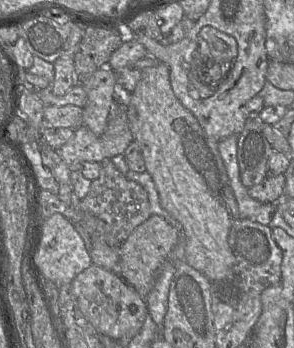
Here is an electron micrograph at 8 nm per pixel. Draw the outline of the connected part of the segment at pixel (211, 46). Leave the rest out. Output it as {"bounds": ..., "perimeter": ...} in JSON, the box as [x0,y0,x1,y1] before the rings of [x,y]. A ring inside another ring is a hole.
{"bounds":[189,26,238,98],"perimeter":[[[205,26],[199,32],[197,51],[194,52],[189,78],[198,89],[200,98],[207,98],[212,96],[217,88],[206,83],[206,73],[214,64],[224,62],[233,61],[231,64],[233,68],[238,54],[238,45],[231,35],[212,26]]]}

